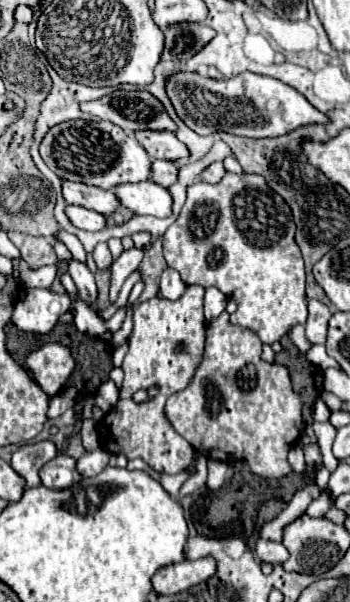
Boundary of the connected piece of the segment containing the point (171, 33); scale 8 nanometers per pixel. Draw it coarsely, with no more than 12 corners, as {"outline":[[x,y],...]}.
{"outline":[[206,23],[166,29],[164,61],[190,59],[212,41]]}

